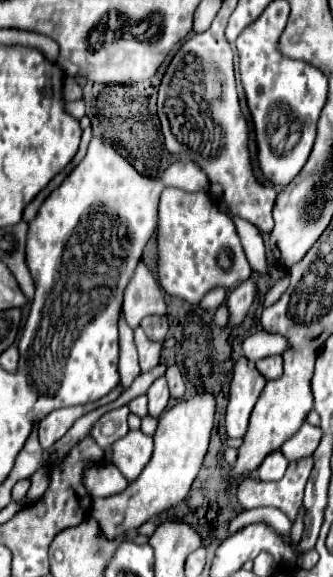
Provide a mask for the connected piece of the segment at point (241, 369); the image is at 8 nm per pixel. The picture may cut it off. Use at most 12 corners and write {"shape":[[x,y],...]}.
{"shape":[[243,355],[233,365],[227,435],[243,437],[265,377]]}

